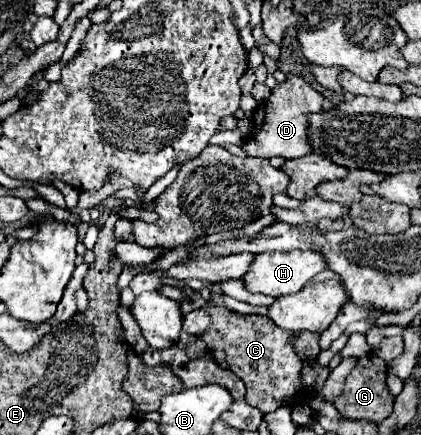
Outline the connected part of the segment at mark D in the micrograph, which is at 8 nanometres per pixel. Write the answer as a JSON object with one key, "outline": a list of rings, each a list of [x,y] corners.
{"outline":[[[289,74],[285,82],[277,84],[271,90],[271,96],[267,102],[263,102],[255,114],[253,114],[253,132],[247,136],[247,140],[241,144],[247,156],[259,156],[259,158],[301,158],[307,156],[311,150],[311,144],[307,140],[307,114],[321,112],[325,106],[325,98],[313,90],[301,76]]]}

